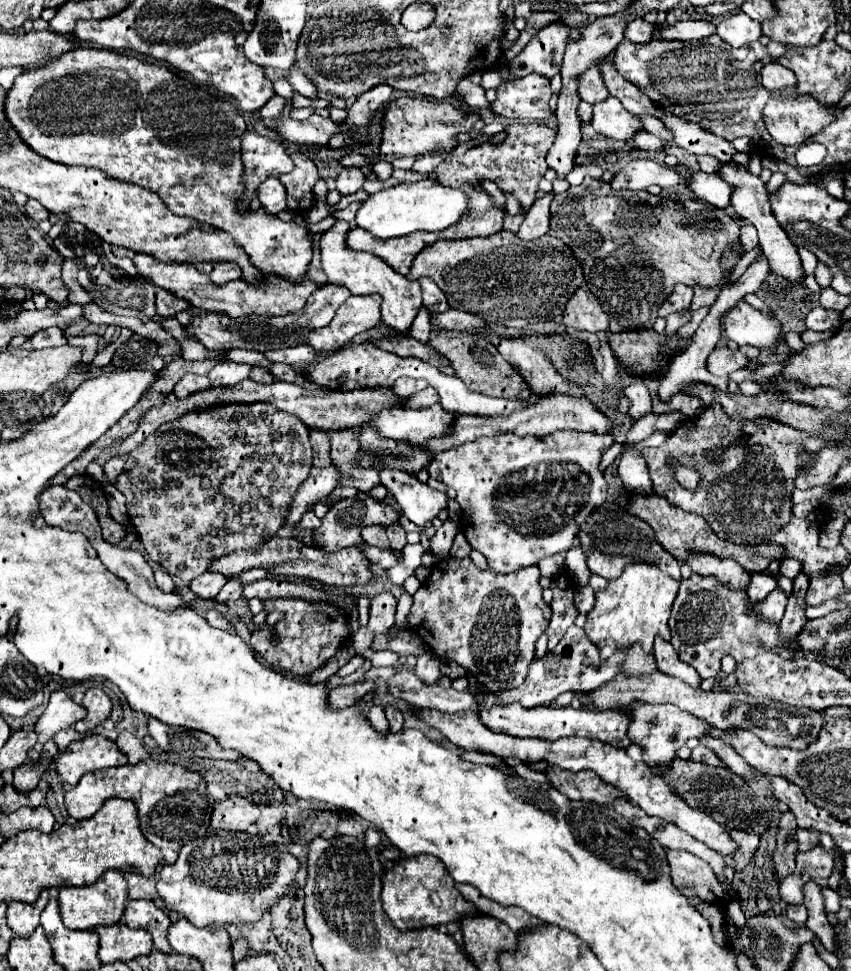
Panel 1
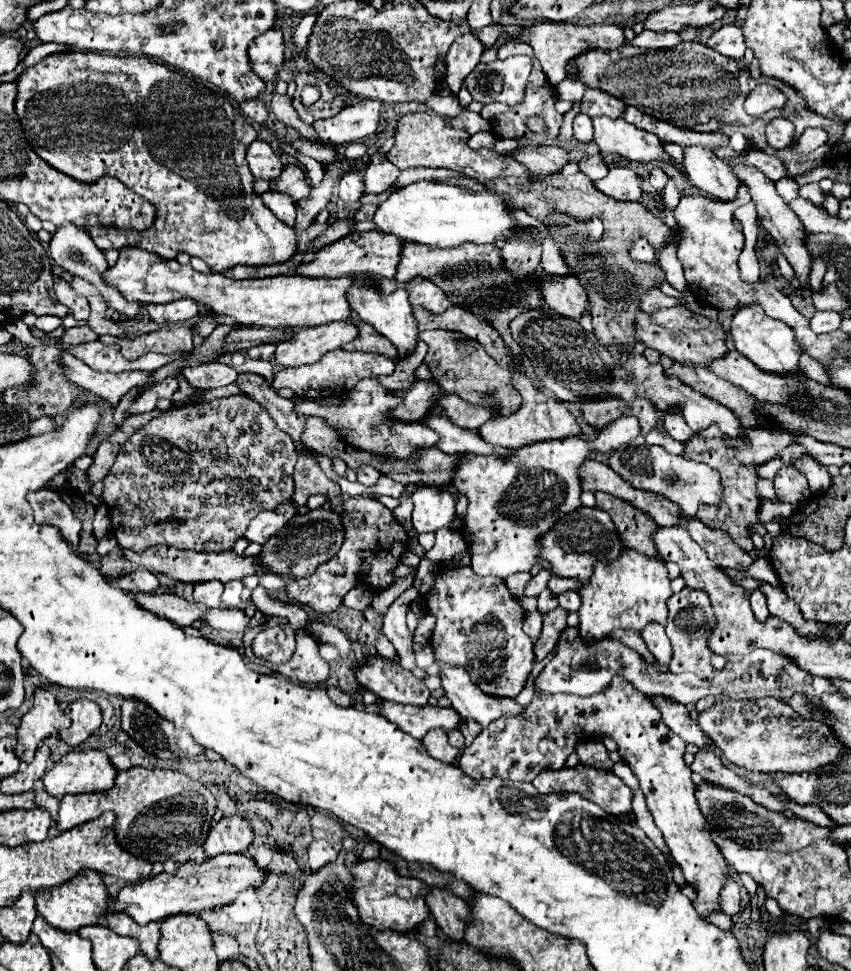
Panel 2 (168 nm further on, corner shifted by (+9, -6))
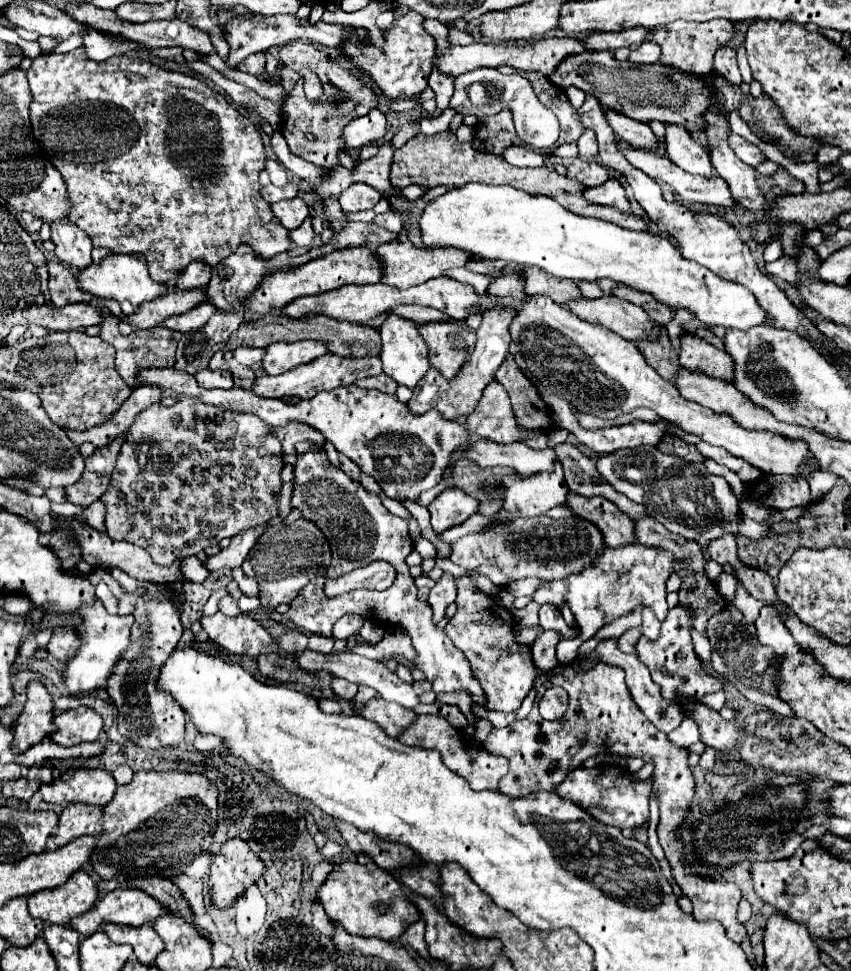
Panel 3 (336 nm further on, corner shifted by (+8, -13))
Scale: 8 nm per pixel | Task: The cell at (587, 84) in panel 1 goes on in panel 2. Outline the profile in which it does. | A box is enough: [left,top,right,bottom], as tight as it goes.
[581,88,625,118]

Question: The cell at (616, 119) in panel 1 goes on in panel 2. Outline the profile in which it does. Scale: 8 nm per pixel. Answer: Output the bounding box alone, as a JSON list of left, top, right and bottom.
[593,116,671,162]

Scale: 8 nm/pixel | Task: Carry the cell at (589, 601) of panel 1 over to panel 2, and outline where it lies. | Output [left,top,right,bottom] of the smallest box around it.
[557,590,581,612]

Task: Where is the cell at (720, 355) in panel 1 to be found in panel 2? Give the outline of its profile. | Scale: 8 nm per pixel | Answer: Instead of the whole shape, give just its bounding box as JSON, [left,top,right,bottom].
[637,304,727,366]

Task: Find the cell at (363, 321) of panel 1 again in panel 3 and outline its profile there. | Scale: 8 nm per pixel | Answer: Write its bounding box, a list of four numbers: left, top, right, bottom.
[262,341,328,375]

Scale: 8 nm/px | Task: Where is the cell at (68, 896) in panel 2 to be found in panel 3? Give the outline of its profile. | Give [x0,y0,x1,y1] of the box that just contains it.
[28,869,96,925]

